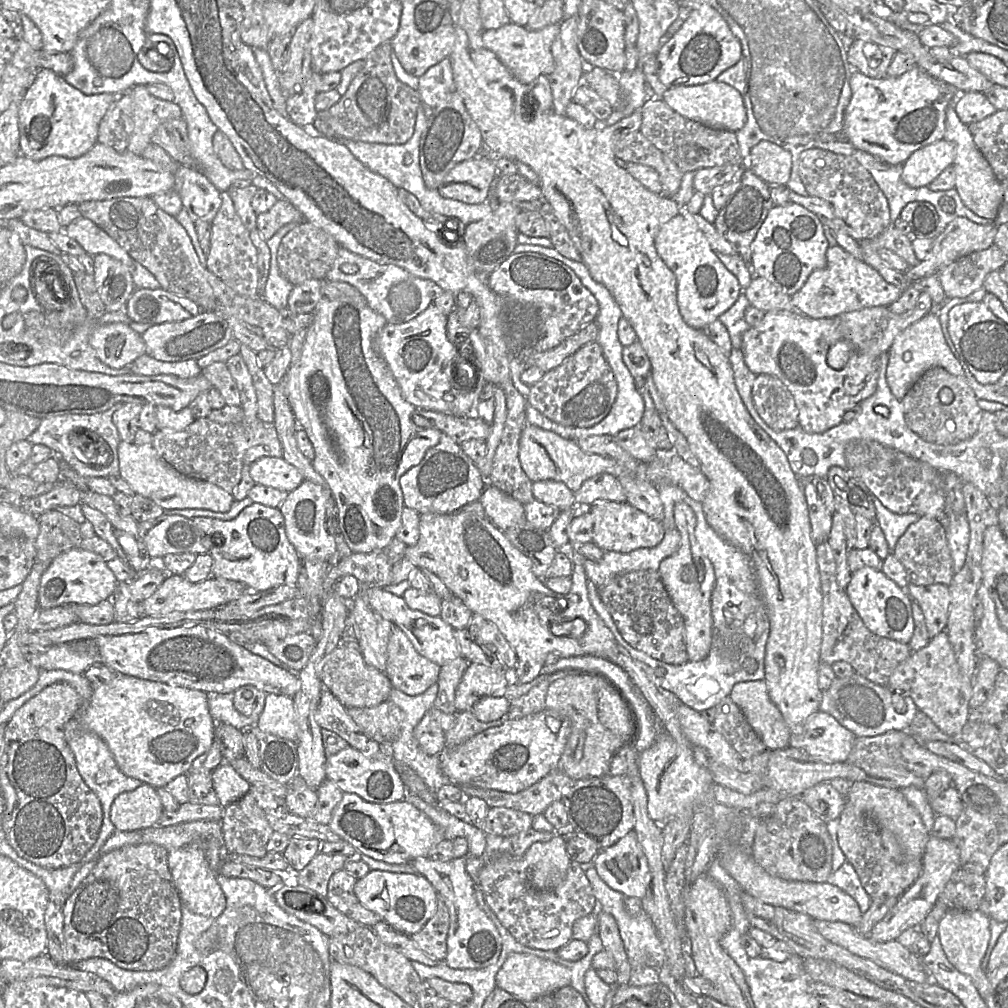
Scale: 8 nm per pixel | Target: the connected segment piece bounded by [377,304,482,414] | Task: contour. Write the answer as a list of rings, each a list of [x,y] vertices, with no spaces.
[[[434,304],[408,322],[387,323],[378,333],[377,346],[398,383],[403,398],[417,410],[447,414],[451,412],[452,401],[455,398],[452,392],[465,386],[477,387],[482,378],[472,351],[467,350],[463,357],[458,348],[449,341],[447,316]]]

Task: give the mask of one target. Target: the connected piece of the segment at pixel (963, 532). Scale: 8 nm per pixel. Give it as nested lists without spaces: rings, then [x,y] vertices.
[[[945,513],[939,521],[944,526],[954,574],[963,567],[969,542],[969,523],[965,513]]]

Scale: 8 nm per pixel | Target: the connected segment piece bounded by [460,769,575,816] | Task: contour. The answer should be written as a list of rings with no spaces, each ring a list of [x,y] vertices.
[[[555,769],[527,789],[508,793],[476,786],[460,786],[465,797],[484,800],[490,808],[506,807],[532,816],[543,814],[554,801],[562,800],[573,781]]]

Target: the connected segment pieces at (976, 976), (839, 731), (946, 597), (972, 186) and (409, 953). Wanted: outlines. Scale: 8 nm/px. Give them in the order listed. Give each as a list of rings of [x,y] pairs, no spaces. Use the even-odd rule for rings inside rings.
[[[979,909],[975,911],[948,910],[939,922],[938,937],[949,962],[961,973],[971,977],[980,996],[986,999],[989,977],[982,968],[990,937],[990,917]]]
[[[817,711],[805,722],[799,736],[791,735],[792,747],[804,749],[809,756],[825,763],[846,762],[851,753],[856,736],[842,726],[833,716]]]
[[[940,583],[926,586],[909,584],[906,591],[923,612],[930,640],[945,631],[951,602],[949,586]]]
[[[953,101],[946,110],[944,139],[955,145],[955,189],[959,193],[965,206],[976,215],[995,220],[1003,201],[1003,188],[996,178],[990,164],[979,151],[973,141],[968,125],[961,122]]]
[[[380,920],[370,928],[384,944],[401,953],[408,960],[417,961],[429,966],[434,966],[439,963],[439,961],[430,957],[420,949],[410,936],[402,932],[395,931],[393,927],[385,921]]]

